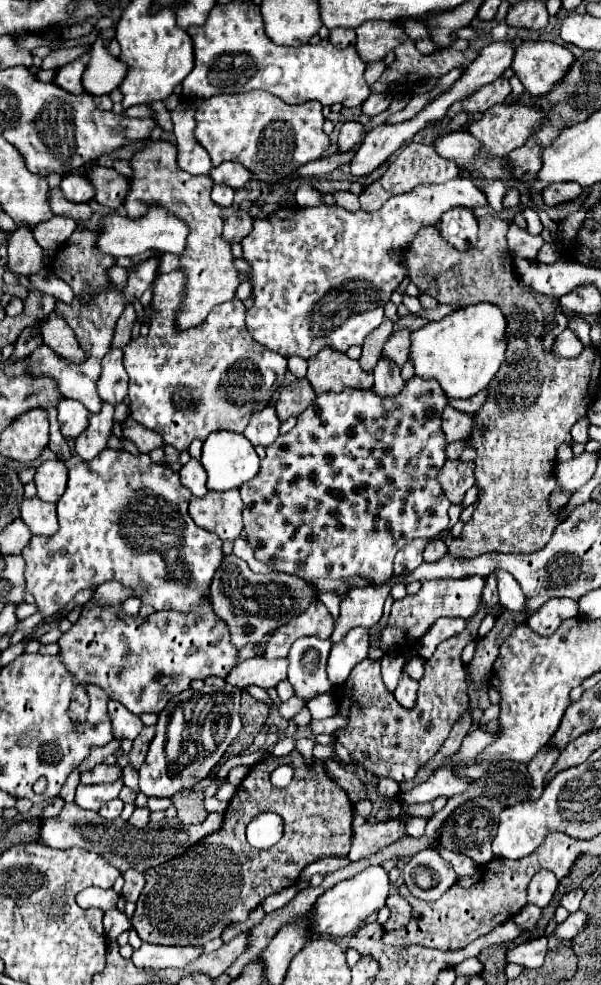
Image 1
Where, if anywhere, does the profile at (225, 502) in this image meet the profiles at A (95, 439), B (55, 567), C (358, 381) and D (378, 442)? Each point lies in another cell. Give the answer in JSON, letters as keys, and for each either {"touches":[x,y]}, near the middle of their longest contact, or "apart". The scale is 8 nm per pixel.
{"A":"apart","B":{"touches":[200,526]},"C":"apart","D":{"touches":[242,508]}}

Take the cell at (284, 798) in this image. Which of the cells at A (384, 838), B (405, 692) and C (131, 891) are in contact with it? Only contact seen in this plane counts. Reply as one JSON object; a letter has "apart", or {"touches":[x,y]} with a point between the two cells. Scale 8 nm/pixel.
{"A":{"touches":[351,842]},"B":"apart","C":{"touches":[144,886]}}

